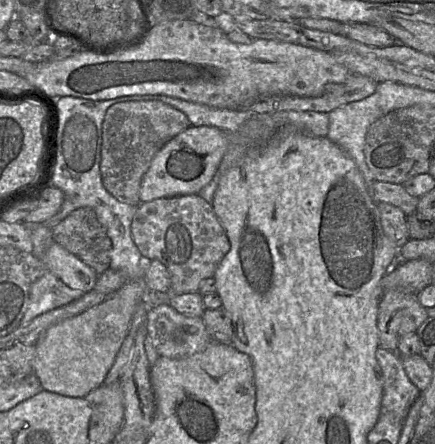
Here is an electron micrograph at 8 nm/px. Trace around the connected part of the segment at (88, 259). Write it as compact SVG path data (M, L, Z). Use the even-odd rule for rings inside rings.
M88 207L78 208L51 228L53 241L100 275L110 268L112 241Z

